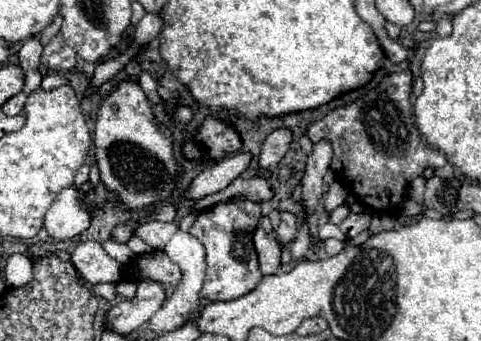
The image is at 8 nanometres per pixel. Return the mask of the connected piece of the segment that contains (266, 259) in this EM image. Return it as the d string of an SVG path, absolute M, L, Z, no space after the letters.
M261 226L253 232L255 252L259 256L259 266L263 274L277 274L281 266L281 246L273 234L267 234Z

